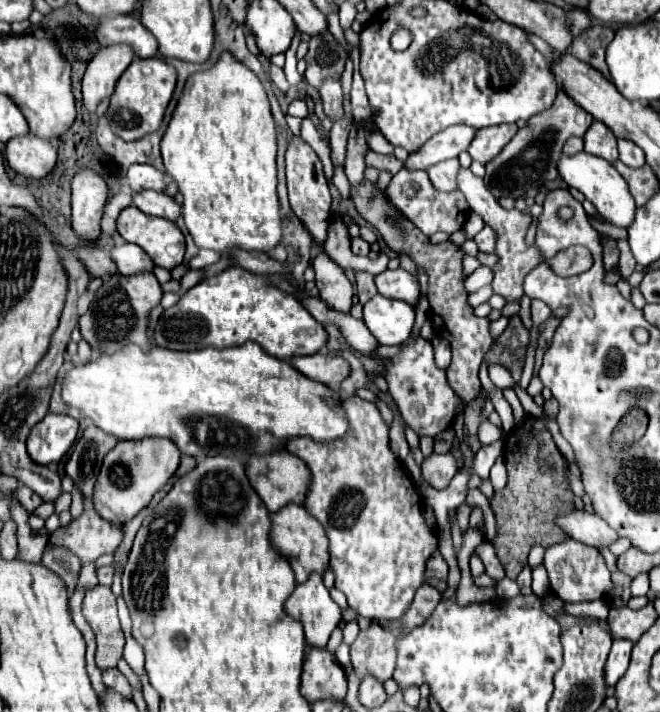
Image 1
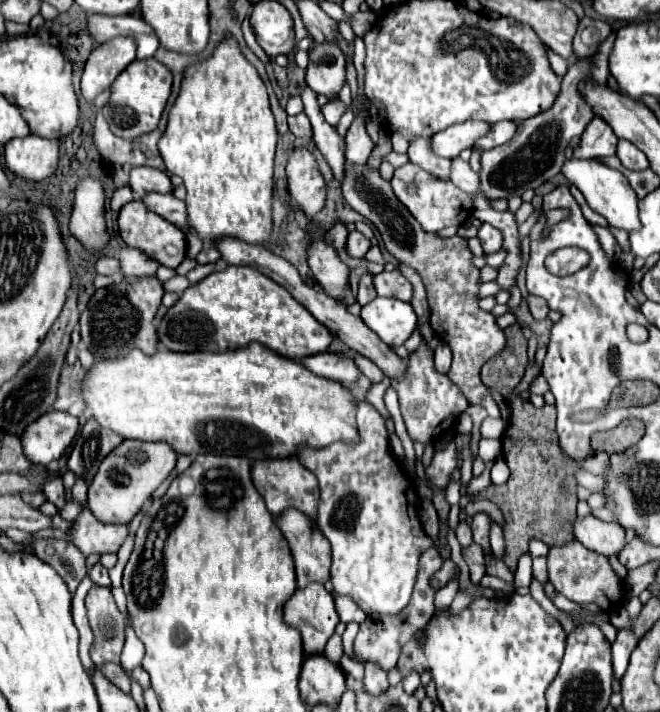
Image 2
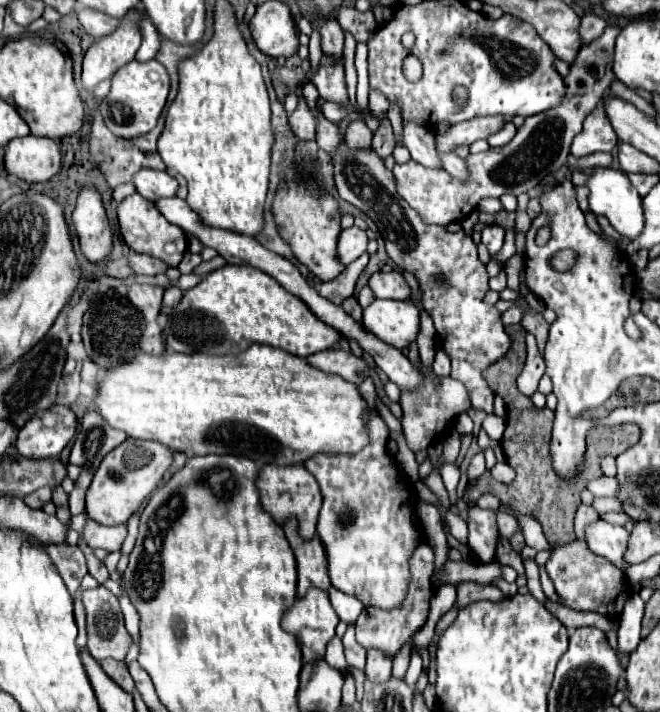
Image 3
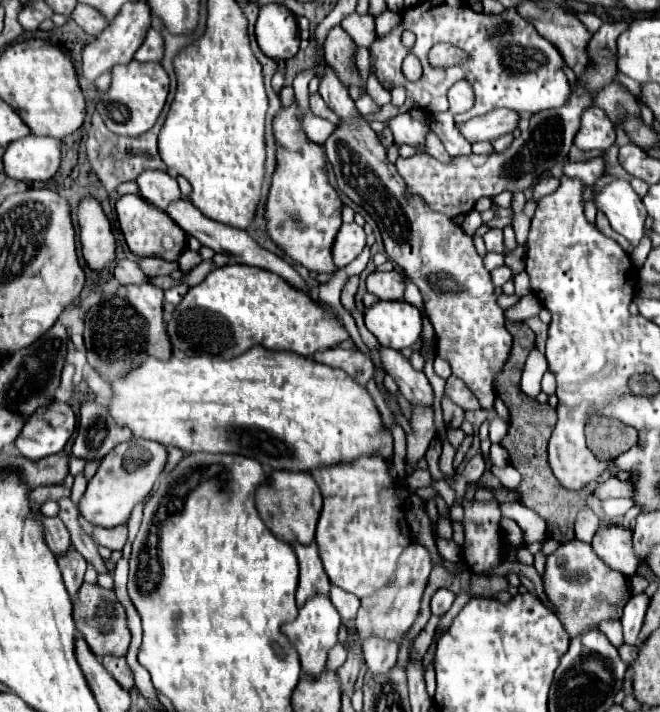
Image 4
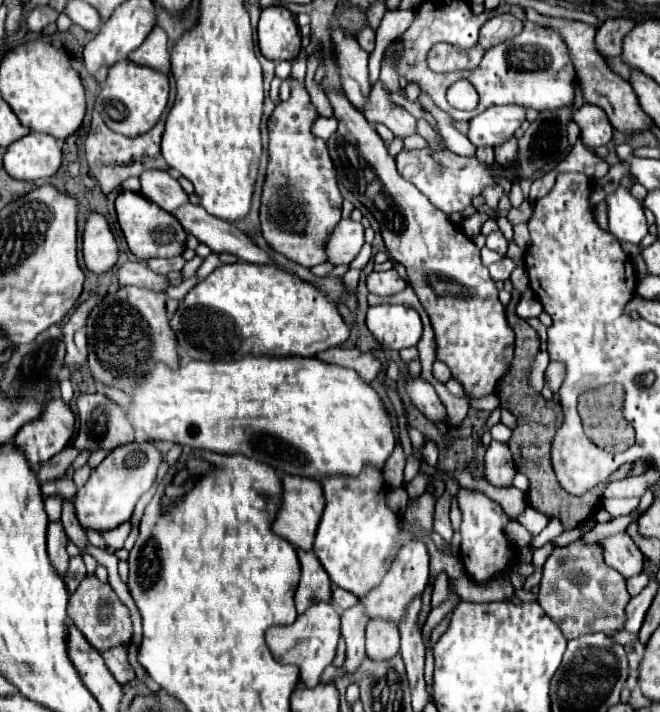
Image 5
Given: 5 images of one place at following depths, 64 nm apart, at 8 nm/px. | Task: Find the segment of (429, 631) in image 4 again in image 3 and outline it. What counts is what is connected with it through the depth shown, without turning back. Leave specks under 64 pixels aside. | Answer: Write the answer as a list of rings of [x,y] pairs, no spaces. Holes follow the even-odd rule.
[[[414,646],[412,648],[412,660],[410,660],[410,668],[408,668],[408,672],[406,672],[406,682],[410,684],[410,686],[414,686],[416,684],[416,680],[418,680],[418,676],[420,676],[420,672],[422,672],[422,652]]]

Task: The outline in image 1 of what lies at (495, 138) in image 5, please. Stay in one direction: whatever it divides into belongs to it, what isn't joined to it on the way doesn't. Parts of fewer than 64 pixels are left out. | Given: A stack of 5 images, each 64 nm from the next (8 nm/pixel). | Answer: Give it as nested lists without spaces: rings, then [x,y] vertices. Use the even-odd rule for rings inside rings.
[[[450,126],[438,134],[434,134],[434,138],[430,138],[420,150],[418,154],[410,154],[406,160],[406,168],[410,170],[426,170],[428,166],[448,160],[448,158],[458,158],[460,152],[468,150],[470,142],[474,140],[474,130],[470,130],[470,126]]]

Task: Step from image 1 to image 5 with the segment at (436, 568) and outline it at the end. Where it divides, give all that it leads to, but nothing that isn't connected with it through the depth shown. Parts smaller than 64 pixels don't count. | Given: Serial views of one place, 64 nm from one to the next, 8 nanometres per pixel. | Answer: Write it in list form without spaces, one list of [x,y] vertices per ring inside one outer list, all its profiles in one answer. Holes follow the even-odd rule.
[[[412,540],[408,542],[396,556],[396,560],[392,562],[390,570],[386,572],[386,578],[366,594],[364,598],[364,604],[366,604],[366,614],[370,618],[374,616],[382,616],[382,618],[390,618],[394,620],[396,624],[400,622],[408,602],[418,594],[418,592],[424,592],[426,584],[428,584],[428,562],[430,562],[430,554],[428,554],[428,548],[424,546],[424,542],[420,540]]]

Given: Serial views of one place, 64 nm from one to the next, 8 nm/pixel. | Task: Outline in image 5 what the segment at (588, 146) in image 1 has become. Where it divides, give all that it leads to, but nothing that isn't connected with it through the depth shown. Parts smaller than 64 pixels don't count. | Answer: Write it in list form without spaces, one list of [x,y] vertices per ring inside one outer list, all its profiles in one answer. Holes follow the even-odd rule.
[[[584,104],[574,112],[574,122],[580,126],[584,144],[590,148],[604,146],[612,140],[612,124],[600,106]]]

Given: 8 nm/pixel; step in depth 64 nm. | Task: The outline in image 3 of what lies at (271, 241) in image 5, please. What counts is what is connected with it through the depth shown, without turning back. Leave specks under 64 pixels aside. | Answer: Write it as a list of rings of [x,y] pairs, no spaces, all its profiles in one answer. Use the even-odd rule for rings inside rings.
[[[296,154],[290,172],[286,178],[280,180],[274,202],[272,202],[272,214],[278,228],[278,234],[284,242],[288,242],[292,254],[300,264],[304,264],[314,276],[318,276],[322,282],[334,280],[344,266],[338,262],[336,256],[336,242],[340,236],[340,206],[338,200],[320,186],[320,182],[314,178],[314,166],[316,160],[310,156]]]

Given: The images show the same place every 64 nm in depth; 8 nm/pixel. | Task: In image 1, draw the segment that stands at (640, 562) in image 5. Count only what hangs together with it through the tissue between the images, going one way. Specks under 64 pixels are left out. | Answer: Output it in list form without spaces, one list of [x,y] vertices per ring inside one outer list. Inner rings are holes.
[[[572,510],[560,516],[556,522],[570,538],[594,548],[610,548],[610,544],[618,540],[618,534],[614,534],[614,530],[610,530],[610,526],[602,522],[598,514],[586,510]]]

